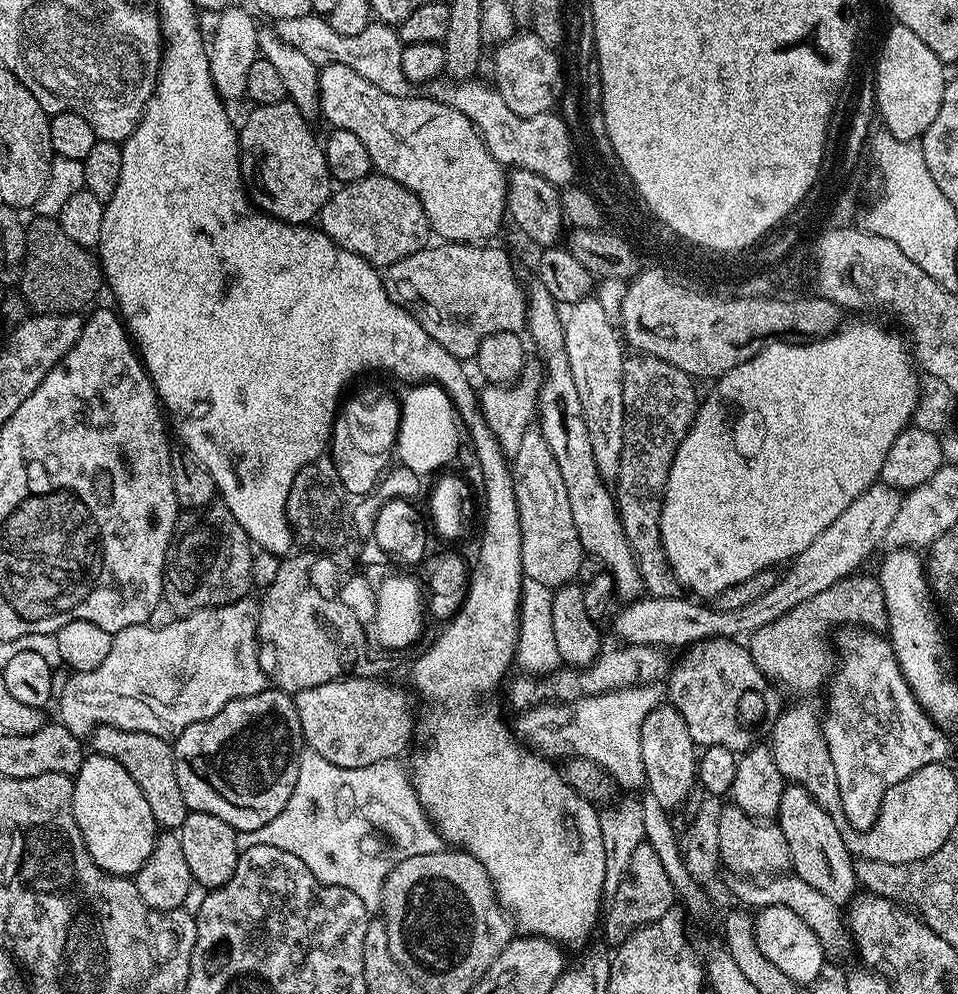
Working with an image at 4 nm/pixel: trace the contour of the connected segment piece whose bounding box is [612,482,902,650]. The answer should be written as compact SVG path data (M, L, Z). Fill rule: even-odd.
M879 482L865 490L838 516L806 550L802 550L791 561L789 570L779 579L771 591L762 594L762 598L754 598L746 606L738 610L722 610L695 599L683 600L680 594L658 598L648 596L625 603L624 609L612 620L612 628L616 631L617 641L625 645L648 644L651 648L669 650L668 648L687 649L701 640L717 638L747 638L762 626L782 618L794 606L805 604L810 598L822 594L828 588L835 588L847 581L868 559L876 547L884 544L884 535L890 530L890 522L900 509L901 493L894 488L887 488Z

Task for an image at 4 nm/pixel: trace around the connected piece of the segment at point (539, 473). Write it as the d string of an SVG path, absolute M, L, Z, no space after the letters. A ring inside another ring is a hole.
M529 430L522 438L518 454L510 457L514 494L518 502L518 522L522 548L522 570L525 577L534 582L542 582L542 586L553 590L564 584L573 583L577 579L580 567L586 561L586 553L578 538L578 530L574 526L574 514L570 514L570 498L566 498L566 482L562 482L562 474L558 470L558 462L554 462L554 454L550 454L550 446L546 438L538 430Z

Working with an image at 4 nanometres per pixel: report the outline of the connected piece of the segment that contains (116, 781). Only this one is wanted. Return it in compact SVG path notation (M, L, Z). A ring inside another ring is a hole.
M95 754L85 755L82 766L74 777L74 822L78 822L78 830L82 834L82 842L94 858L96 865L111 876L135 877L138 869L150 858L156 845L158 825L154 822L154 814L150 814L150 805L142 798L142 790L138 790L138 782L130 778L126 766L122 762L114 762L109 756Z

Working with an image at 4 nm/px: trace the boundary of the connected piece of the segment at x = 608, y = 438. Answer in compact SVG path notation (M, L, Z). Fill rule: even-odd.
M597 297L580 299L571 305L563 321L567 361L570 364L574 386L577 387L578 398L581 399L583 418L593 447L594 460L598 465L600 476L606 482L610 482L615 479L618 472L625 436L626 418L621 380L626 359L624 344L615 325L606 317Z

